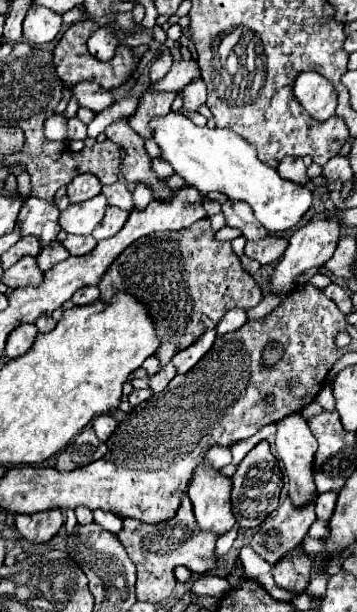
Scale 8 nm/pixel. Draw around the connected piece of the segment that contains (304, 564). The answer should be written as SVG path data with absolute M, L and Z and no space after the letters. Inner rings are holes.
M292 550L274 566L274 580L280 588L294 594L304 594L312 578L312 560L306 552Z

